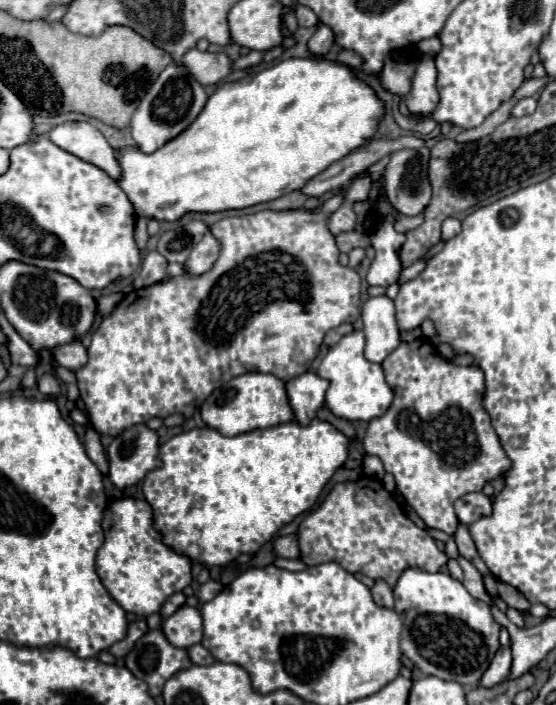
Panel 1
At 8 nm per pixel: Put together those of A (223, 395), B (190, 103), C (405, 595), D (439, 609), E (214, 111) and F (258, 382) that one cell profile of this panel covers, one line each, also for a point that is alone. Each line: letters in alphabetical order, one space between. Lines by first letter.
A F
B
C D
E

